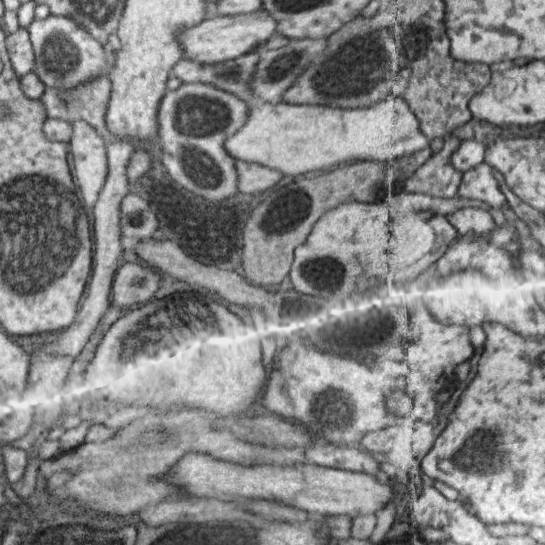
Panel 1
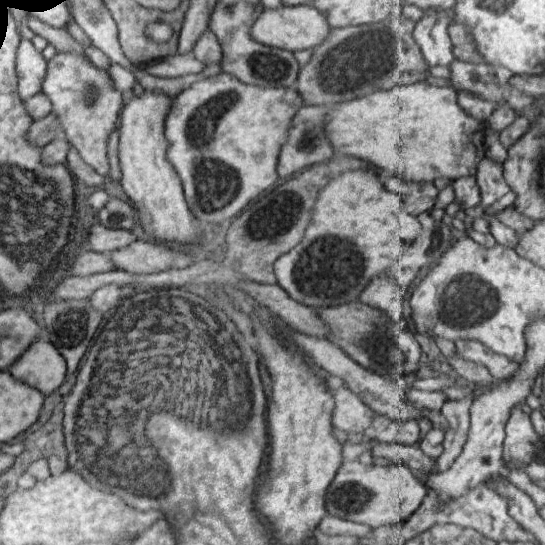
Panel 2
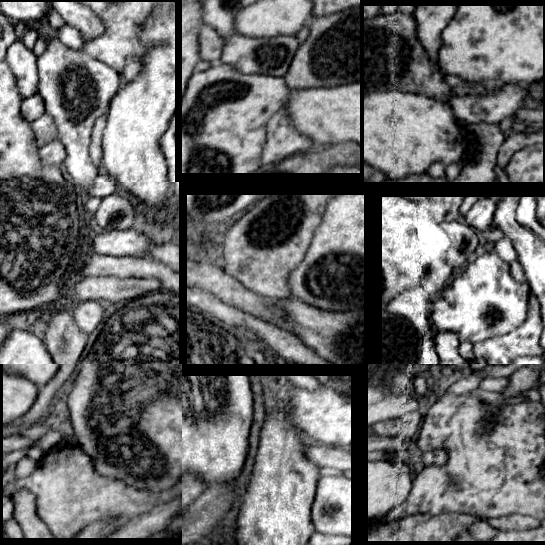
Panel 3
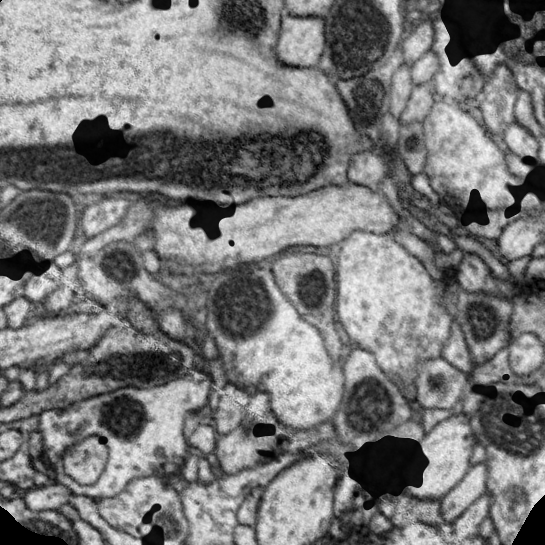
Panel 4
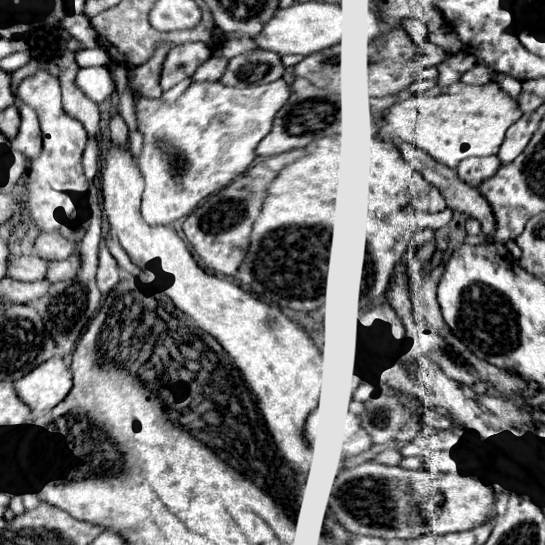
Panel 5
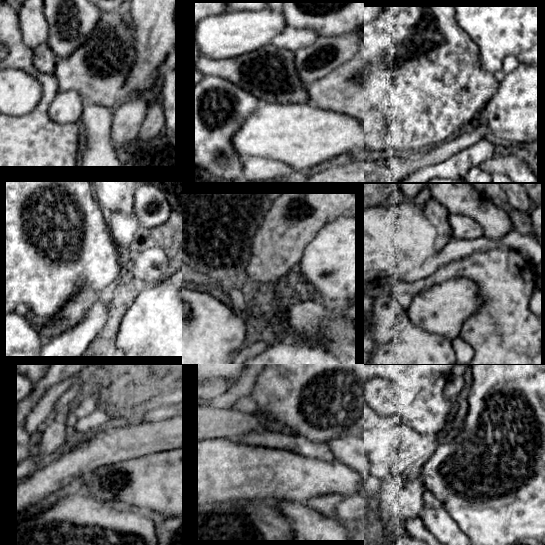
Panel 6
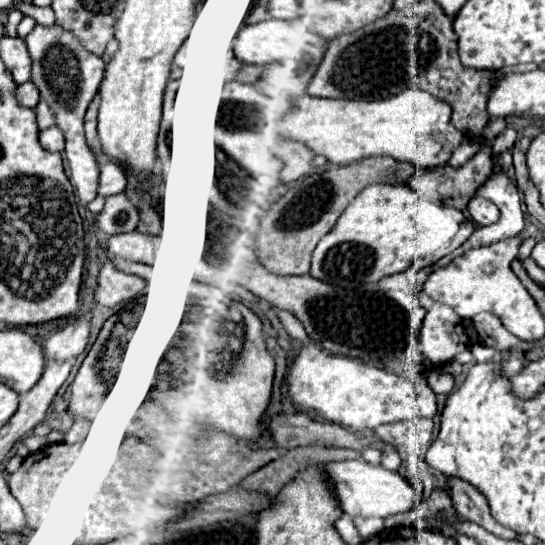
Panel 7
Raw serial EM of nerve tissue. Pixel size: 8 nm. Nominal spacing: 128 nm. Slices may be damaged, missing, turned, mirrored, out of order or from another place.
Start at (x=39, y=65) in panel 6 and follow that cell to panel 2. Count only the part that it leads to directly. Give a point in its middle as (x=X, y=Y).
(x=38, y=108)

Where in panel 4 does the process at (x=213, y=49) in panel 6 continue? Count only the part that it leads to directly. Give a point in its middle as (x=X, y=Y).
(x=440, y=460)

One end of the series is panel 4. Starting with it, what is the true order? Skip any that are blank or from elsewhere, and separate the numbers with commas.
4, 5, 2, 3, 7, 1, 6

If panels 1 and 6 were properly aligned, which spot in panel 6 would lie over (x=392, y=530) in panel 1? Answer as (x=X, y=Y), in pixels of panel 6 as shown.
(x=374, y=530)

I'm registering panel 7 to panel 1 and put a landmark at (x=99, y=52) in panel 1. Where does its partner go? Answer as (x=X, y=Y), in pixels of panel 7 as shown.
(x=96, y=49)

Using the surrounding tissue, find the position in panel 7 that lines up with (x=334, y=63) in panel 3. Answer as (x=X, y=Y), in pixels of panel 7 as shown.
(x=356, y=78)

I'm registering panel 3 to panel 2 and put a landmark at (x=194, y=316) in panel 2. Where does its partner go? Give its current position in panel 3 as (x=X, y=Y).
(x=194, y=336)

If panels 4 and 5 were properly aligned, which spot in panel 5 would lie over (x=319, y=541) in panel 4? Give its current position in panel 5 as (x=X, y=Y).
(x=494, y=84)

